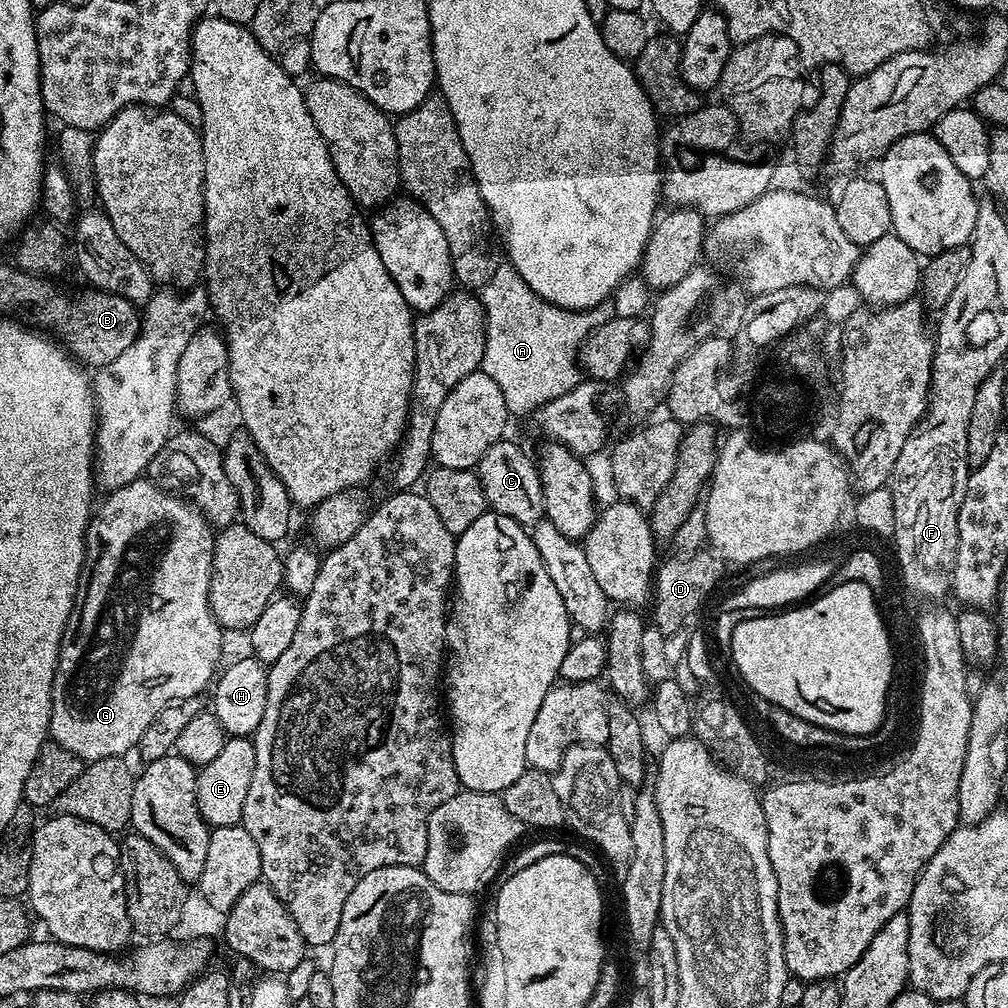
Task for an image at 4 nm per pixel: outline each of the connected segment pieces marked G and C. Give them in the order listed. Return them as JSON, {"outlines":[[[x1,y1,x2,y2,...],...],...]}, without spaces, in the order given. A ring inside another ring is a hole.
{"outlines":[[[141,478,130,482,126,486,122,486,118,490,107,493,103,497,104,505,97,507,92,513,92,519,88,522,88,530,84,533,84,558,90,565,92,564,92,573,87,573,86,578,81,579,80,588,76,592,76,601,72,603,70,610,70,618,64,627,62,634,62,642,60,643,60,653,58,654,58,662,56,663,56,673,54,674,54,686,52,687,52,709,50,710,50,726,48,727,48,735,51,743,62,746,66,750,70,750,70,754,74,754,79,760,91,762,93,760,101,760,102,758,110,758,111,756,124,756,131,748,135,748,136,744,142,738,142,733,146,731,146,726,150,726,150,722,154,722,154,718,158,718,158,714,165,708,172,700,185,700,191,696,200,696,203,693,203,688,213,683,214,677,217,675,218,667,216,663,220,660,220,651,224,648,224,637,226,632,220,627,220,624,214,618,214,614,208,605,208,595,210,594,210,578,212,577,212,551,214,550,214,529,204,517,201,509,193,506,185,497,179,494,173,494,158,484,153,484,147,478]],[[511,438,494,442,494,446,486,450,474,471,480,477,480,485,491,511,506,518,514,518,514,522,525,526,535,526,545,519,542,482,537,461,531,460]]]}

